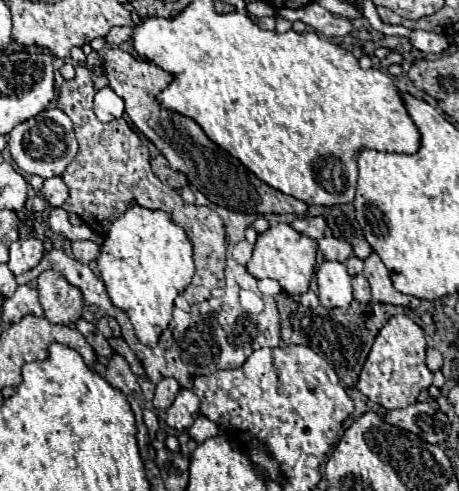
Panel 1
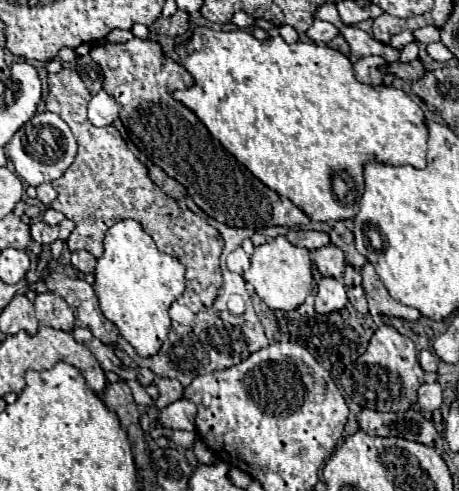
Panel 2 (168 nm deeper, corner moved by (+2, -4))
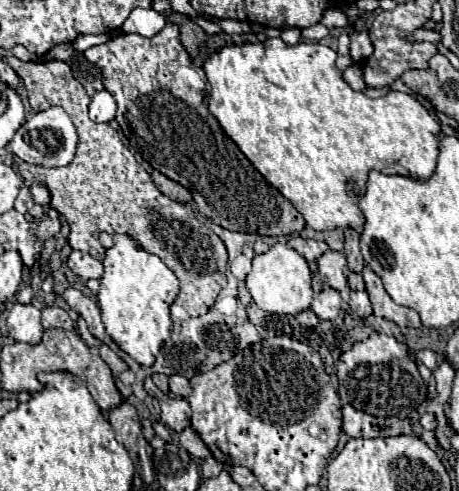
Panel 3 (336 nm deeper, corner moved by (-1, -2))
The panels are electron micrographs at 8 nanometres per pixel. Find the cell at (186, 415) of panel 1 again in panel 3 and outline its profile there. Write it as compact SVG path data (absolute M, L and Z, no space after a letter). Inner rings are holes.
M147 377L144 381L144 389L161 404L161 423L171 429L181 433L185 427L189 427L189 417L191 417L191 407L183 397L167 397L152 381Z

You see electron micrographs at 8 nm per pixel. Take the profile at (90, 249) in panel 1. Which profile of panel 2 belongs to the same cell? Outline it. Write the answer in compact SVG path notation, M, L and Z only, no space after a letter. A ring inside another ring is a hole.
M74 251L72 253L72 265L82 271L82 273L92 273L94 271L94 265L96 265L96 257L88 251Z

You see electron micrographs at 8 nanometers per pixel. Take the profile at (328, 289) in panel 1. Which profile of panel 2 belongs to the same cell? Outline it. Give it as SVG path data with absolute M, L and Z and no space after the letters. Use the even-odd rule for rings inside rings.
M322 277L318 283L314 309L318 313L332 313L332 311L342 309L346 303L348 303L346 285L334 277Z

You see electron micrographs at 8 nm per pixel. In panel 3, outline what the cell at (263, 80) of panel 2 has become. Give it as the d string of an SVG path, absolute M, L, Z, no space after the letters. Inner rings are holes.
M279 37L277 39L267 39L265 43L245 43L245 45L227 45L223 47L219 53L215 53L213 57L209 57L203 65L207 79L211 83L211 95L209 95L209 111L215 115L215 119L221 123L223 131L237 143L237 147L243 151L243 155L255 165L255 169L275 187L279 189L279 193L283 197L287 197L291 201L291 205L303 215L305 223L315 229L315 231L327 231L327 229L357 229L365 223L365 217L359 209L359 199L365 195L365 183L367 183L367 173L371 169L381 171L381 173L391 173L391 175L405 175L411 179L419 179L425 181L435 173L435 165L437 165L437 155L439 155L439 139L441 139L441 125L429 115L429 111L411 95L407 93L397 93L397 91L389 91L387 97L379 97L379 99L369 99L359 91L353 91L341 77L341 71L335 65L337 53L327 47L321 45L317 41L307 41L307 43L297 43L293 47L285 45Z

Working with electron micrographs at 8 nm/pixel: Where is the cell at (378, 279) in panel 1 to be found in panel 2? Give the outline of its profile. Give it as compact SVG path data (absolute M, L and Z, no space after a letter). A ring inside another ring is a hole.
M366 263L362 267L362 287L366 291L366 299L368 299L368 310L374 321L379 321L382 315L394 315L394 317L402 317L406 321L416 321L420 317L418 309L412 309L408 305L402 305L398 301L394 301L386 287L382 285L382 281L376 277L374 265Z

